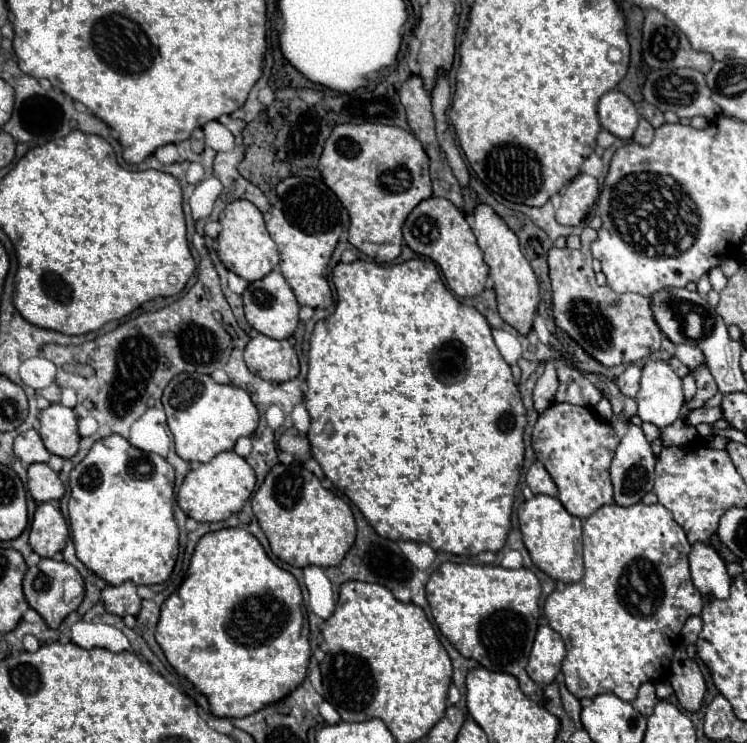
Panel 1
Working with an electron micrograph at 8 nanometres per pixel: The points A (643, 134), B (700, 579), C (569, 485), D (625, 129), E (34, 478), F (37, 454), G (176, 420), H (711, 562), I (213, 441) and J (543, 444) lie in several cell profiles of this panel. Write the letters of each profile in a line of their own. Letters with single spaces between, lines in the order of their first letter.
A
B H
C J
D
E
F
G I

